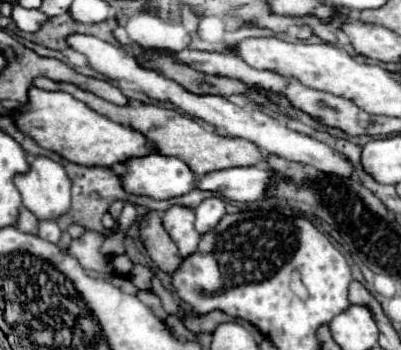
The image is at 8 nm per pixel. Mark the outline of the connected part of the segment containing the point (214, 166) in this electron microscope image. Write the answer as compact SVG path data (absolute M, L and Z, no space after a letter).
M37 78L33 82L33 86L43 88L43 90L63 90L63 92L69 92L71 96L75 96L81 102L85 102L95 112L111 118L113 122L119 122L119 124L125 124L125 126L133 126L135 130L143 132L149 140L153 140L157 144L157 148L159 148L161 154L175 156L175 158L181 158L183 162L187 162L189 168L197 176L205 176L209 172L227 170L227 168L235 168L235 166L257 166L257 164L261 164L261 162L267 160L267 154L261 148L257 148L257 144L253 144L251 140L231 138L231 136L221 136L221 134L209 132L199 122L195 122L189 116L183 116L177 110L165 110L165 108L153 106L153 104L145 104L143 106L143 104L135 104L135 102L131 102L127 106L115 106L115 104L111 104L111 102L95 96L93 92L85 92L85 90L73 86L73 84L55 84L49 78Z

